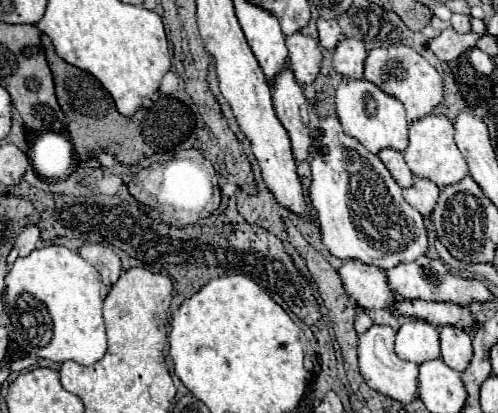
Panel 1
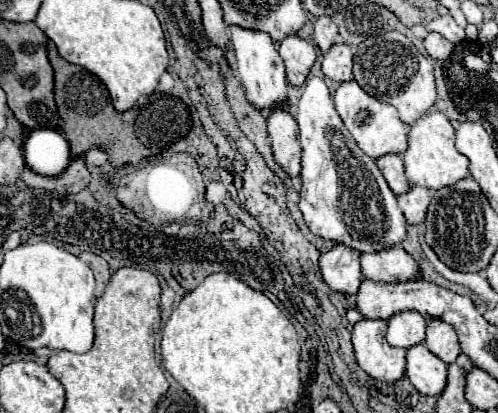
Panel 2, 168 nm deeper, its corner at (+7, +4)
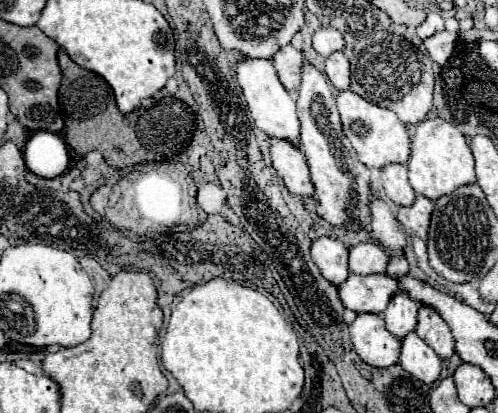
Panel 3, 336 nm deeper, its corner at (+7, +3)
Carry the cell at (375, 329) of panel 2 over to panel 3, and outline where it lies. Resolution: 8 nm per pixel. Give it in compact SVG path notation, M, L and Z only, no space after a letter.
M358 314L350 324L350 338L356 354L374 368L388 368L398 362L400 340L392 336L378 314Z

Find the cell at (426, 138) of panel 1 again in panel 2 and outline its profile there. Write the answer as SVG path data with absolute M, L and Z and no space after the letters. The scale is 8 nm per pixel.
M440 111L420 117L408 133L408 149L404 153L406 177L412 185L422 185L428 189L442 189L458 183L468 175L468 159L456 151L454 127Z

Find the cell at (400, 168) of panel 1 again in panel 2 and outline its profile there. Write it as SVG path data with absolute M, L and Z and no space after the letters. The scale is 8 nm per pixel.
M390 153L390 155L382 155L378 161L376 161L378 169L382 171L384 179L388 181L390 189L400 195L400 193L406 193L410 189L410 183L406 179L406 173L404 173L404 165L402 165L402 157L396 155L396 153Z

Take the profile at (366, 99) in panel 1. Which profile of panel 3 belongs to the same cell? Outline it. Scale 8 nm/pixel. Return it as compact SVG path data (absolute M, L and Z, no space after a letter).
M344 90L338 94L338 112L342 118L342 128L352 148L358 154L358 160L366 168L384 168L388 164L406 164L410 158L410 136L406 132L404 122L386 108L380 108L372 102L366 102L352 90Z

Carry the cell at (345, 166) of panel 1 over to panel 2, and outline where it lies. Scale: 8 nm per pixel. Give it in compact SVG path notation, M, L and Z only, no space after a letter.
M312 77L306 81L294 117L300 125L302 143L302 191L298 207L308 229L322 239L344 243L358 253L376 253L406 241L408 223L396 203L396 195L376 167L376 161L356 145L352 133L344 127L324 79Z

